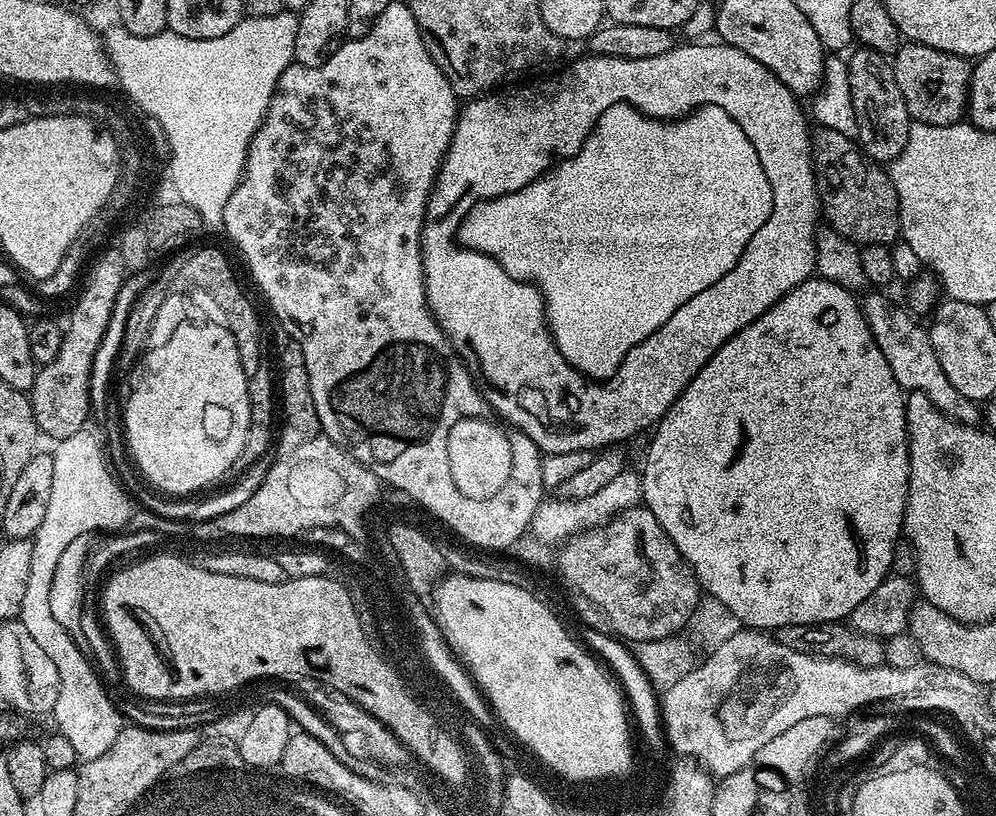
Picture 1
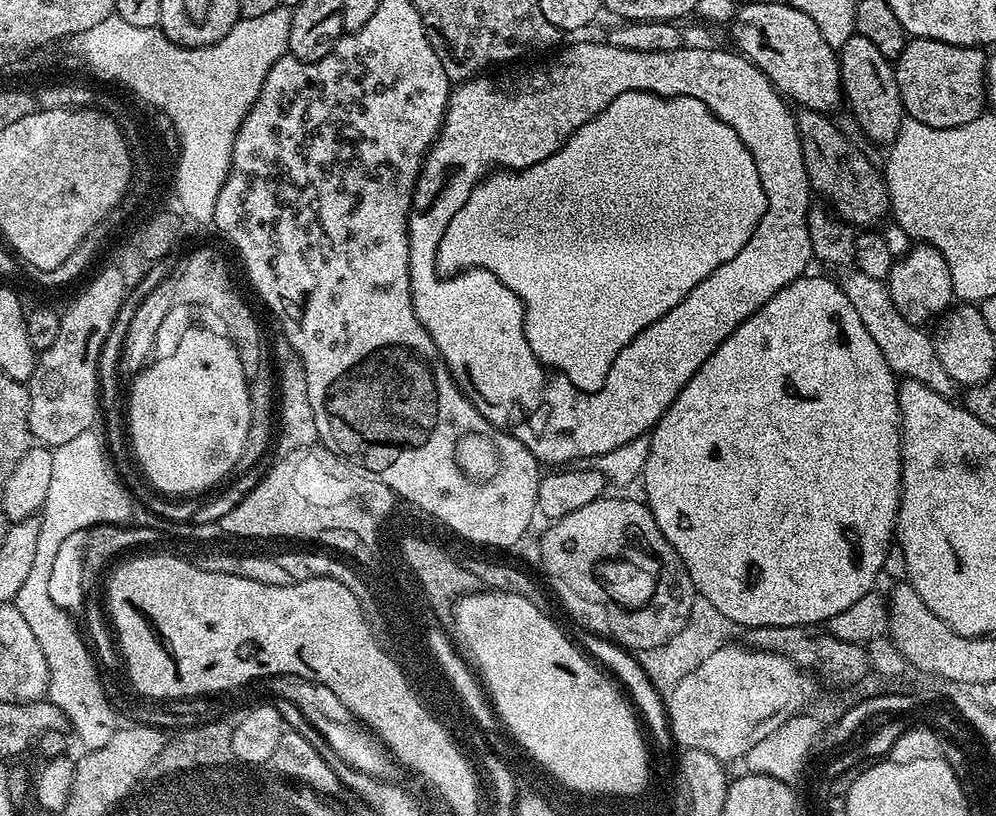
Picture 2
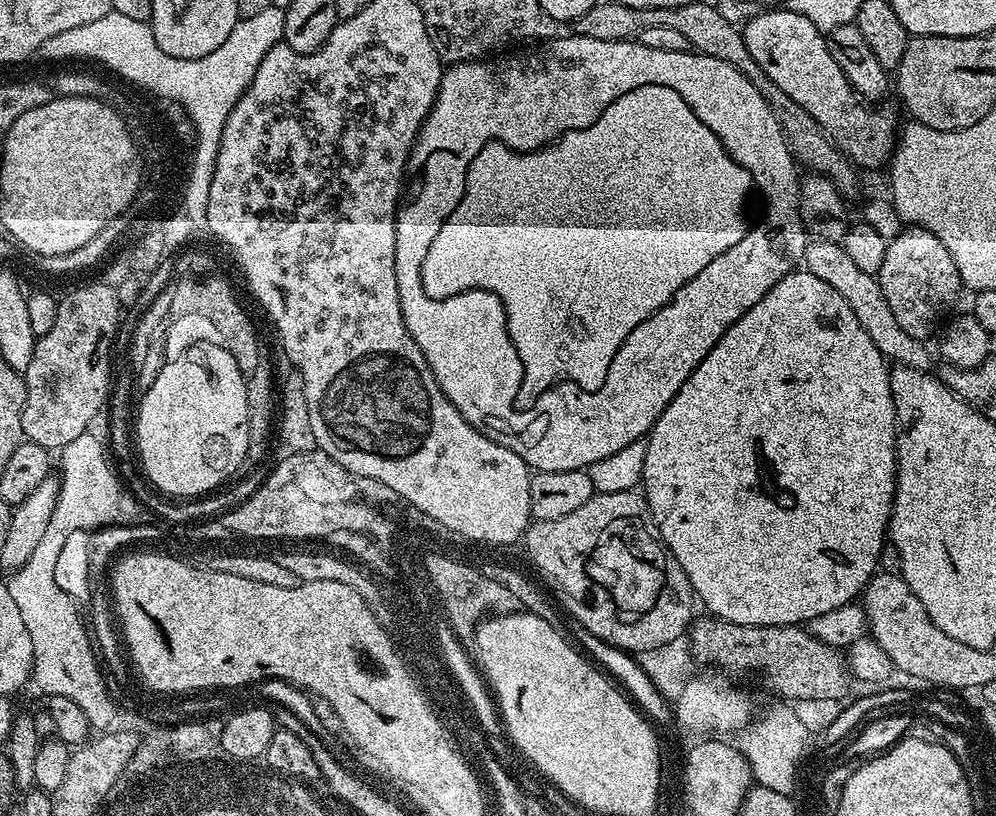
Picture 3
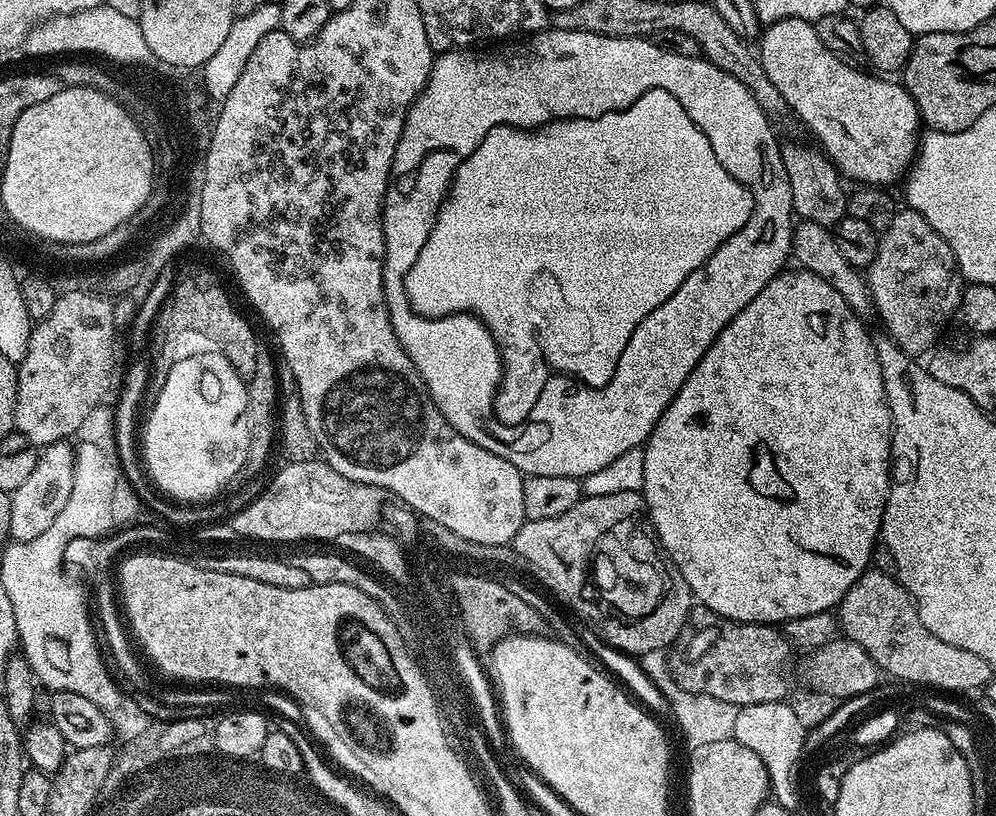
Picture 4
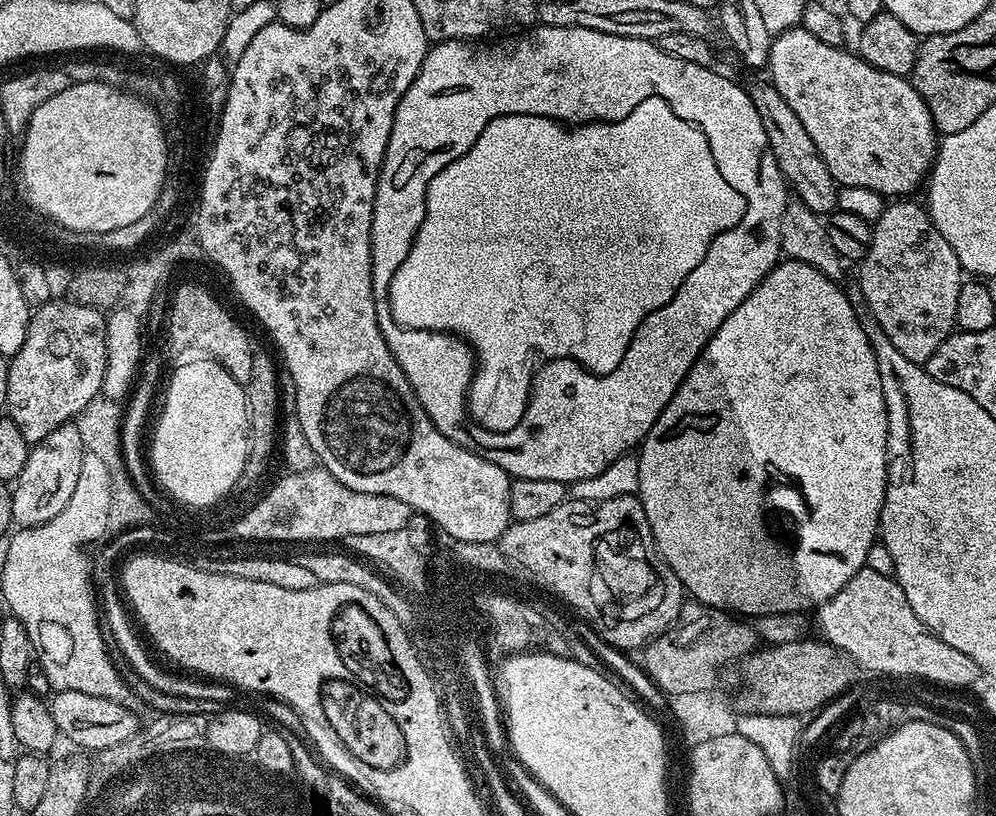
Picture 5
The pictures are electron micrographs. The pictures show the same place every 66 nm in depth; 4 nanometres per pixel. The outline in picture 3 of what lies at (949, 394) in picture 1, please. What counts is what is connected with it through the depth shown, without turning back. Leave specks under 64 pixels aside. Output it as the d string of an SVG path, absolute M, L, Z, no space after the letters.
M813 239L804 250L802 264L810 274L814 274L814 278L822 278L822 282L834 286L834 290L838 290L838 294L842 294L842 298L846 298L846 302L850 302L850 310L854 310L854 318L858 318L858 322L862 322L862 330L866 330L866 334L870 334L870 342L874 342L874 346L878 346L878 350L884 355L885 360L893 365L901 364L907 368L927 369L929 367L928 352L924 349L925 341L906 334L902 330L902 326L898 326L898 322L894 319L894 312L890 310L890 306L882 294L879 279L866 274L866 270L862 270L856 265L846 254L843 243Z

